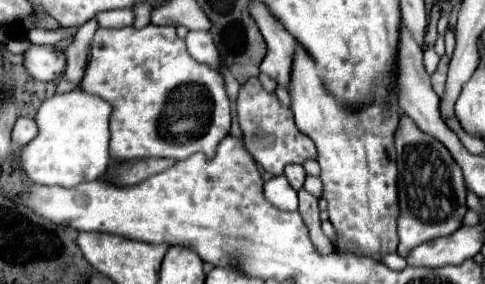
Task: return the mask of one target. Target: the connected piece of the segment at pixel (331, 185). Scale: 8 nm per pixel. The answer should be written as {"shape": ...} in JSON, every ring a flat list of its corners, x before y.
{"shape":[[299,46,299,54,295,56,295,76,291,76,291,98,293,98,293,114,297,128,307,134,317,146,317,162,321,166,321,182,323,194,327,200,329,220,339,234,337,250,351,250,359,256,369,256,379,260,379,254,395,253,399,244,397,238,397,218,399,218,399,198,397,198,397,164,395,164,395,148,393,134,399,122,399,112,395,108,383,110,379,106,371,106,363,112,347,112,343,110,323,88,319,72,307,52]]}

